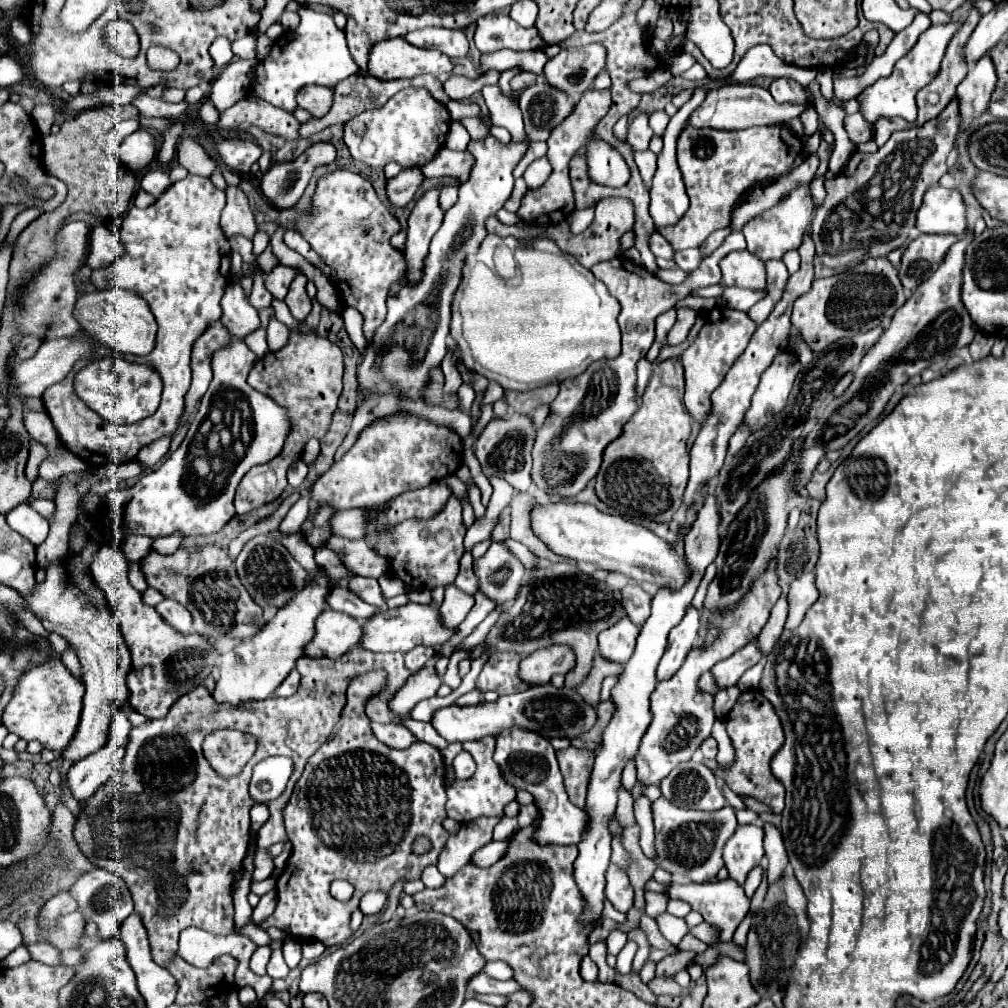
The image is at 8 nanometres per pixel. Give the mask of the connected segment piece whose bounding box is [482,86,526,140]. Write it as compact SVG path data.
M484 86L482 96L490 110L492 126L502 126L512 134L512 140L524 140L524 122L522 112L514 98L502 94L500 86Z

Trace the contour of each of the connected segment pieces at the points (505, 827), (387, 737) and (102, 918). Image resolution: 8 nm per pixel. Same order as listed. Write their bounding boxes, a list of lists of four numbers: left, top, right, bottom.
[[494,816,518,840],[372,722,418,748],[72,868,134,938]]

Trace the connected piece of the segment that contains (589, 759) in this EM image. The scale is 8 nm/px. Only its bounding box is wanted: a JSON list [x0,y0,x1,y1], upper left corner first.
[556,746,596,809]

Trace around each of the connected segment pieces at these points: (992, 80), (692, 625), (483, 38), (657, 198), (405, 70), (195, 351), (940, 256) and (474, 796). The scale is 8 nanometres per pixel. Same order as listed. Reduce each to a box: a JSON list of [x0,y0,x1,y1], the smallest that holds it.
[[956,54,996,126],[656,606,700,682],[474,12,546,54],[650,90,706,226],[368,38,454,80],[182,322,232,424],[900,234,958,290],[446,736,516,824]]

